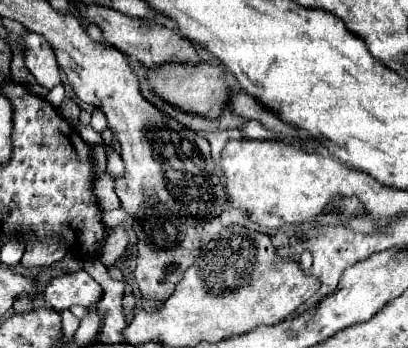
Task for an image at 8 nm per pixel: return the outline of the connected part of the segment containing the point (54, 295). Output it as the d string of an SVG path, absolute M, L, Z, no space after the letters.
M80 269L76 273L68 273L52 279L46 285L44 295L46 295L46 301L56 311L64 311L72 305L88 307L92 303L98 303L104 295L104 289L84 269Z

